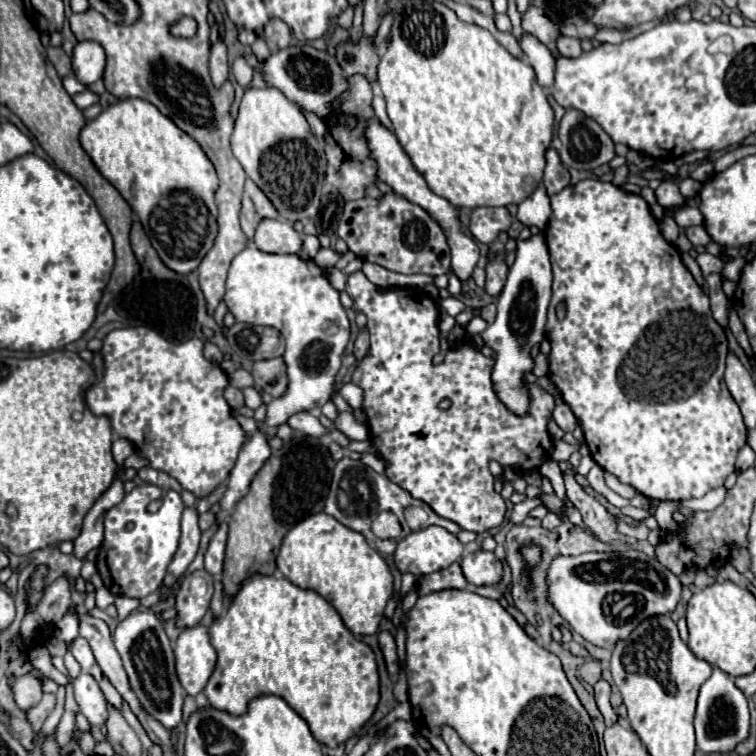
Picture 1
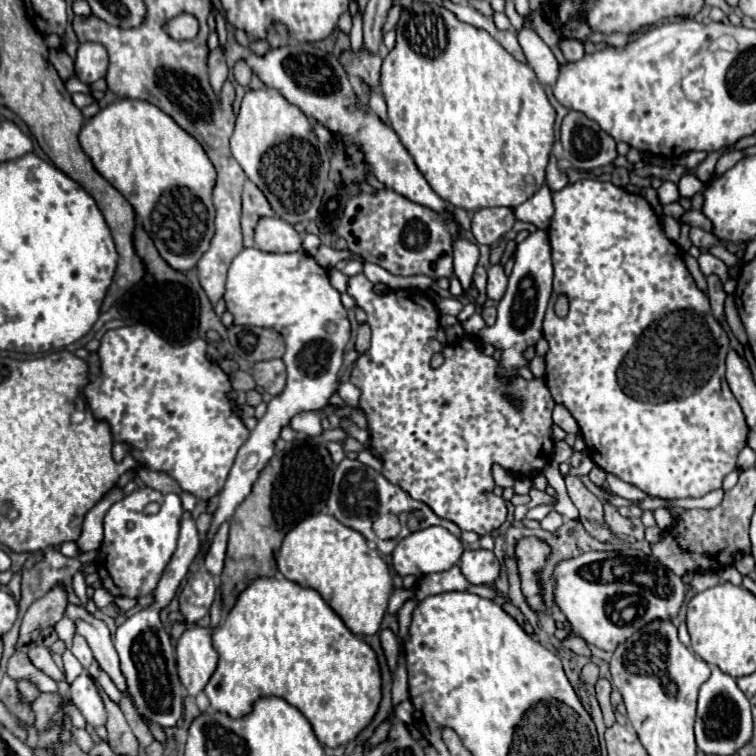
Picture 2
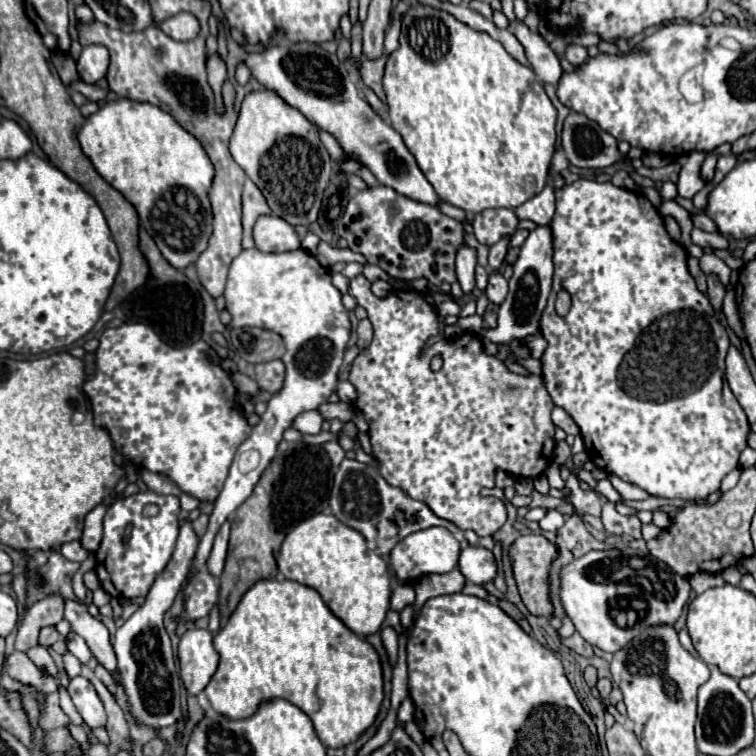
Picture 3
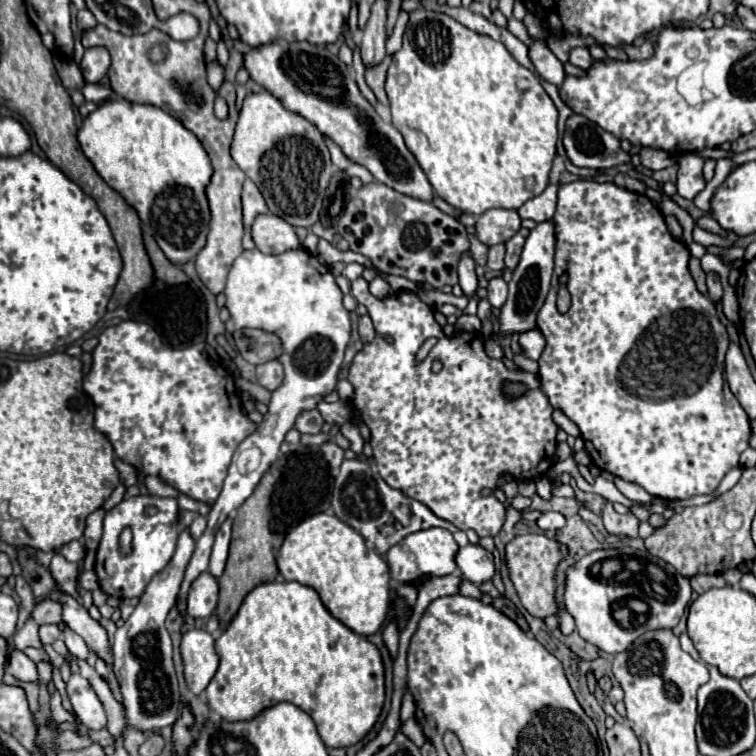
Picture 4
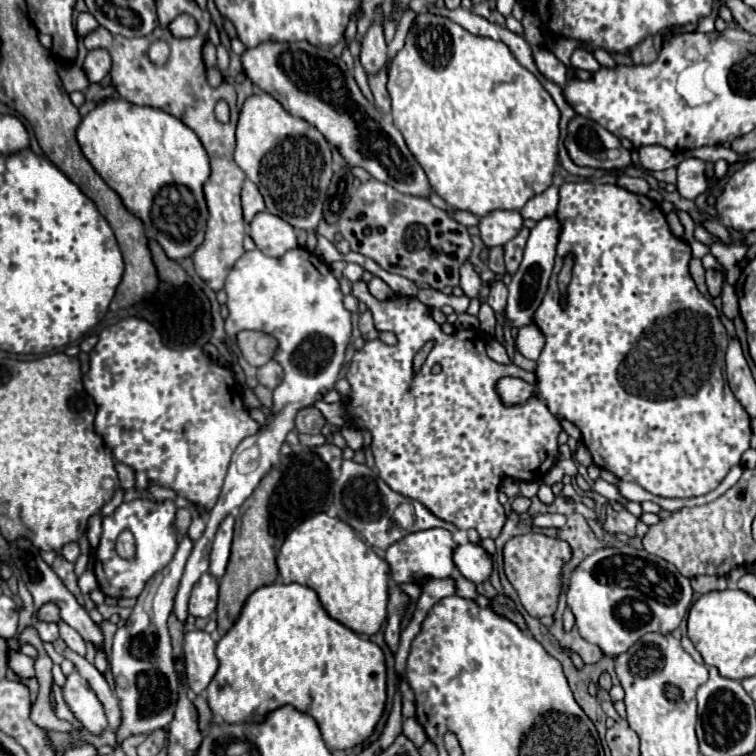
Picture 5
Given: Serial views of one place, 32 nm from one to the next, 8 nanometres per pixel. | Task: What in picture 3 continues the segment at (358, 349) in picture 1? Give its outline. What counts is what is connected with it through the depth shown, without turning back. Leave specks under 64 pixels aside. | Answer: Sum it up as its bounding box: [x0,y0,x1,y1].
[358,318,374,348]

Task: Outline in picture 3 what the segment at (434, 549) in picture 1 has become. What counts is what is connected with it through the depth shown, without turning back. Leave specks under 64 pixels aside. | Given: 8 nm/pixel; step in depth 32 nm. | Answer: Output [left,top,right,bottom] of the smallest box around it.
[390,526,460,582]

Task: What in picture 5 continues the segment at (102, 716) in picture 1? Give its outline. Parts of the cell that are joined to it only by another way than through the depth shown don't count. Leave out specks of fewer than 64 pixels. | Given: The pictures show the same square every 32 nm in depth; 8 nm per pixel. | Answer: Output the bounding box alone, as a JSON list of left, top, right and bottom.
[62,670,108,736]

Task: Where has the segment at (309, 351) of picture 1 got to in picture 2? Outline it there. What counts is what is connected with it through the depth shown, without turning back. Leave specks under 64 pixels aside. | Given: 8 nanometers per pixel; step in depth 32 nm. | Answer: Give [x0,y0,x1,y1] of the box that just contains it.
[200,248,350,554]

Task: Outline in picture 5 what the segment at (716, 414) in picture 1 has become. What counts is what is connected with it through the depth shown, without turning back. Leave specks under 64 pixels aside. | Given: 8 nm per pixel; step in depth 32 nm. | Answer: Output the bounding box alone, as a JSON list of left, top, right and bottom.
[496,182,750,498]

